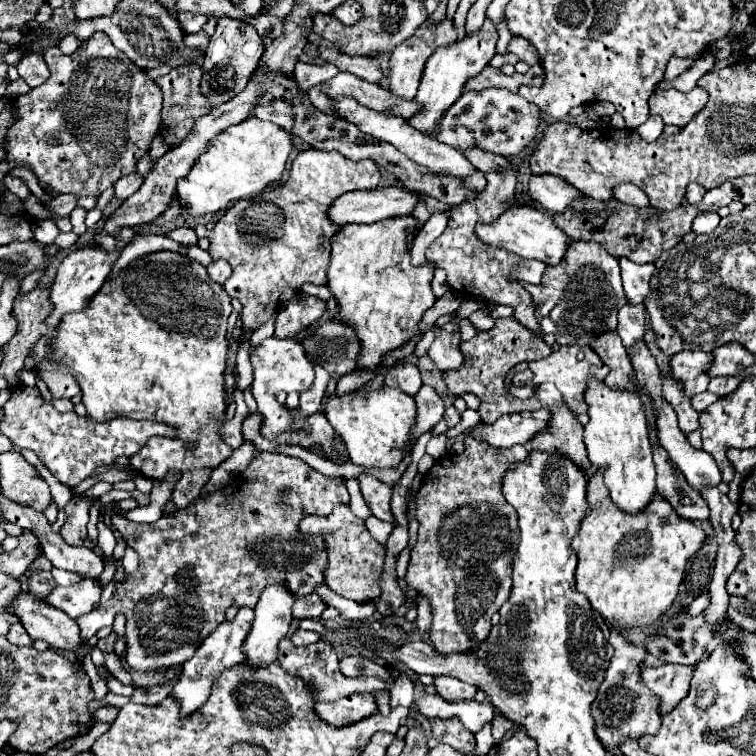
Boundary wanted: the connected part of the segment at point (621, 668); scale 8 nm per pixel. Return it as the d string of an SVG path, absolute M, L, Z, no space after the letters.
M618 631L610 633L610 643L616 649L606 671L604 683L600 683L600 691L592 703L592 717L596 721L596 735L606 749L618 749L620 739L640 739L646 733L656 733L660 729L660 713L658 713L658 697L644 687L640 679L638 665L644 661L646 649L630 645L624 635Z

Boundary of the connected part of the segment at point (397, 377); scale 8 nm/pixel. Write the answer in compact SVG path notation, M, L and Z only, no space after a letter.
M404 363L396 369L392 369L386 377L386 385L388 387L396 387L400 391L404 391L406 395L414 397L416 391L422 387L422 377L420 377L420 369L416 365Z

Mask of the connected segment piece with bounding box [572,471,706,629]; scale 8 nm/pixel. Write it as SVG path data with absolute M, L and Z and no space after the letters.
M596 471L586 489L586 501L590 505L590 513L580 521L580 531L572 539L572 549L578 555L578 567L576 567L576 589L582 591L592 609L598 611L608 623L616 627L640 627L648 629L656 621L662 619L662 615L672 607L678 585L684 575L686 561L702 547L706 535L702 529L698 529L692 521L682 519L668 501L664 501L660 495L652 499L646 513L638 515L626 515L618 511L618 507L612 503L608 489L602 481L602 471Z

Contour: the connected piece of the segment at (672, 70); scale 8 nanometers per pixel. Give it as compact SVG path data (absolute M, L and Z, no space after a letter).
M672 55L672 59L668 61L668 69L666 69L666 75L664 75L664 81L672 81L678 73L682 73L686 71L688 67L692 65L692 61L688 59L680 59L680 57L676 57L676 55Z

